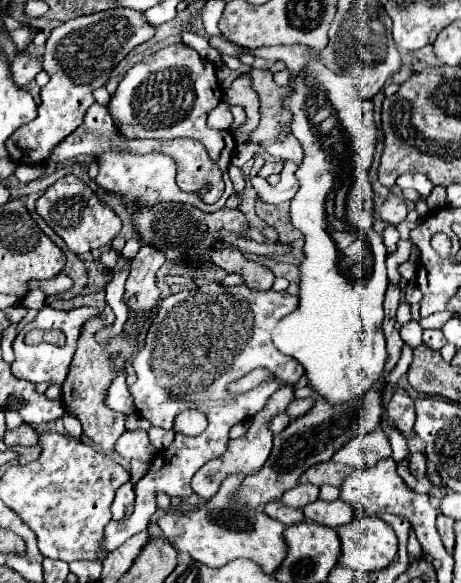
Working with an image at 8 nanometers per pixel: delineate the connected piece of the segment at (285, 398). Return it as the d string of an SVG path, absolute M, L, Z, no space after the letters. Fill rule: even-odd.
M293 384L281 386L281 390L275 392L265 408L263 408L261 412L258 412L255 418L251 420L251 426L249 426L247 434L241 436L241 438L237 438L237 440L229 440L227 452L225 452L223 456L213 458L211 462L207 462L207 464L195 472L195 476L193 476L193 490L195 490L195 494L199 494L201 498L209 500L209 498L213 498L213 496L217 494L221 482L223 482L227 476L231 476L231 474L245 474L245 476L249 476L249 474L255 474L255 472L261 470L261 466L265 464L265 460L267 460L267 456L269 456L269 452L271 452L271 446L273 446L273 434L271 434L271 430L267 428L267 422L269 422L275 414L285 412L287 404L293 400L293 392L295 392L295 386L293 386Z

